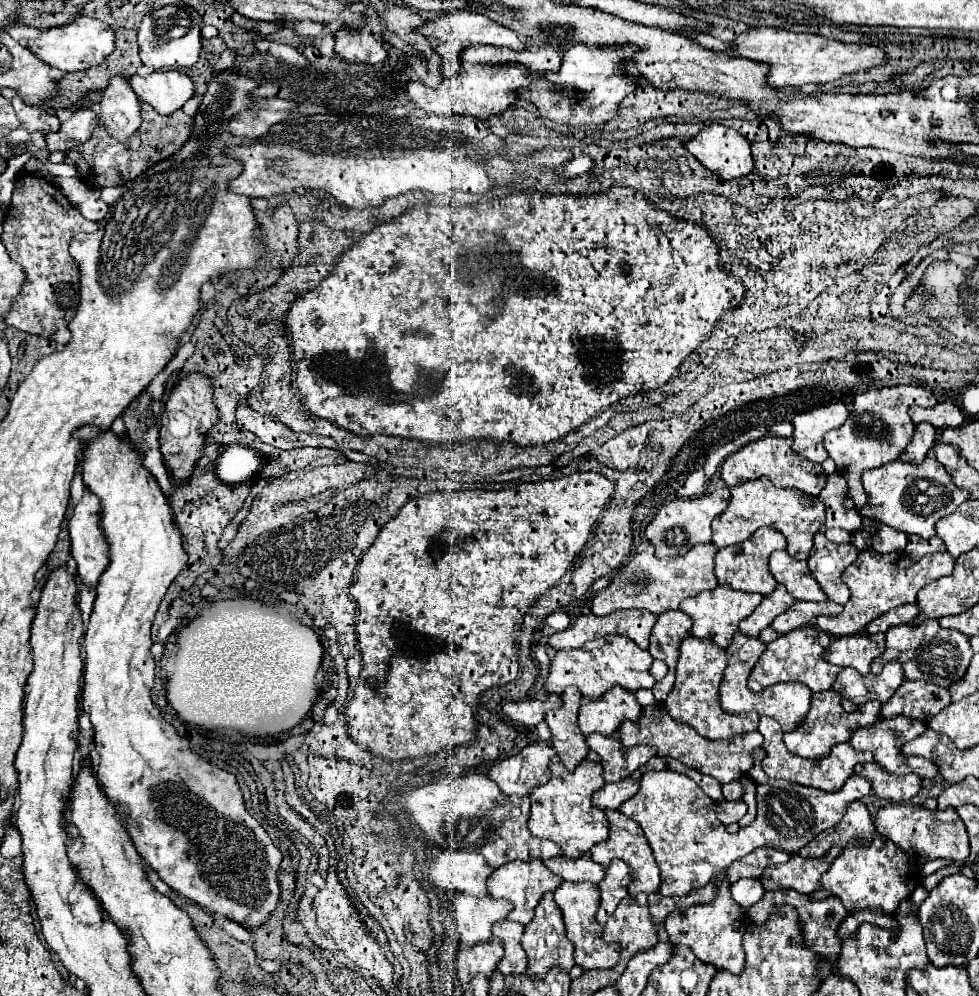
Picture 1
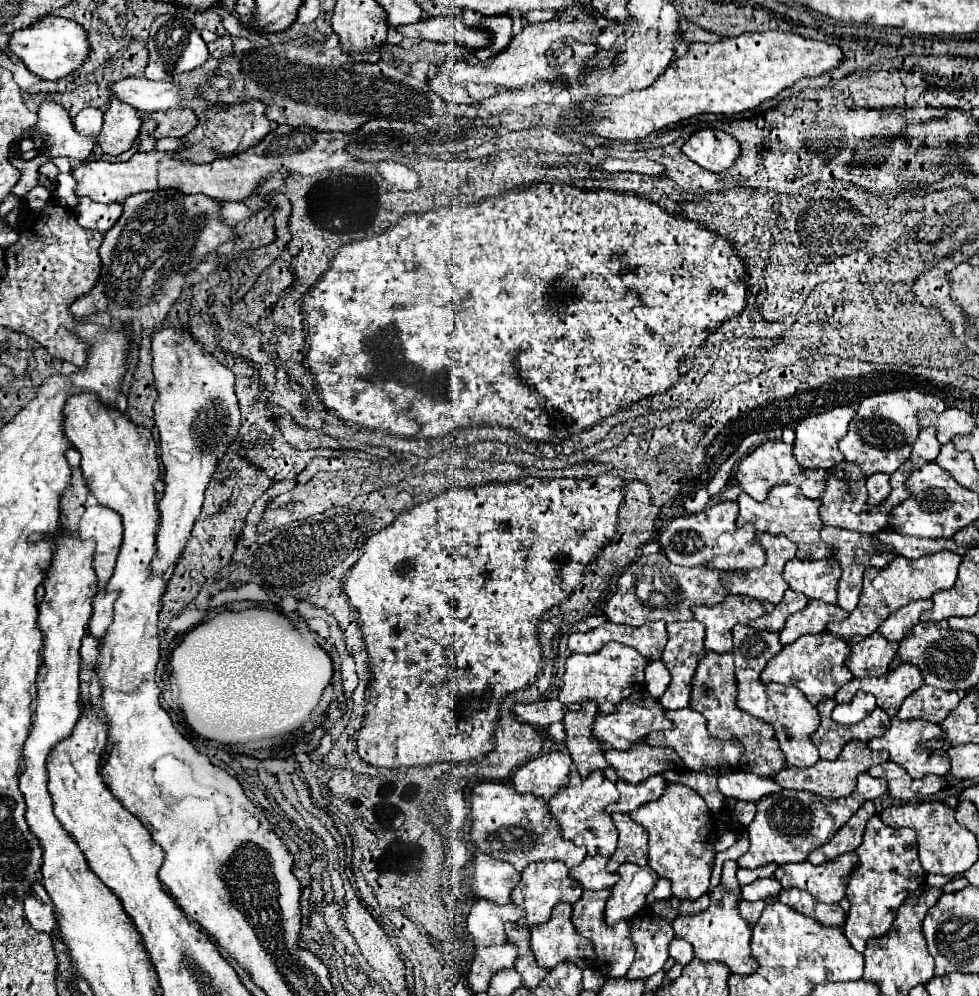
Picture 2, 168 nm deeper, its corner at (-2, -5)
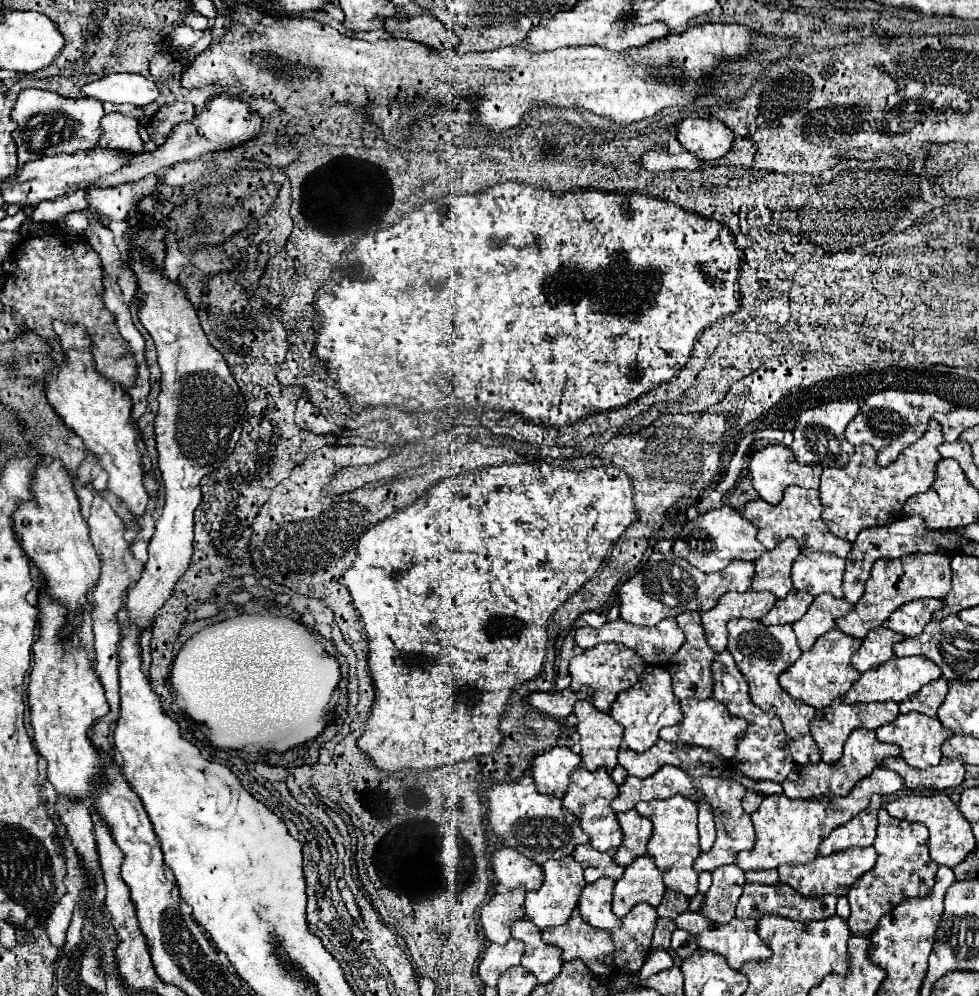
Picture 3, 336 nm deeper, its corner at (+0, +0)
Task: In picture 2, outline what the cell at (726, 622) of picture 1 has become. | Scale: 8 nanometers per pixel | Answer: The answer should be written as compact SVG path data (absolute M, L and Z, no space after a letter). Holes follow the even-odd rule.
M726 596L712 608L694 608L694 618L706 626L706 648L714 652L732 650L732 626L748 624L752 618L764 616L774 604L758 602L746 596Z

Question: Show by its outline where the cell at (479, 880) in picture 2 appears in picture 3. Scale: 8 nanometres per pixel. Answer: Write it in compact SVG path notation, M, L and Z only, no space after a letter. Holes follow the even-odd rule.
M500 847L492 855L492 865L494 877L498 879L498 885L504 889L516 889L520 885L524 885L526 889L538 889L542 885L542 867L518 853L516 849Z

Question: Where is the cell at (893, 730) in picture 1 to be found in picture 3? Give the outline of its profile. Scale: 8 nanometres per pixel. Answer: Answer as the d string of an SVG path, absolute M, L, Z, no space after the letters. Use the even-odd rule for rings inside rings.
M920 713L898 715L896 721L876 729L876 737L882 743L896 743L902 749L902 757L916 769L938 765L942 759L942 743L952 737L950 729L944 729L936 717L924 717Z

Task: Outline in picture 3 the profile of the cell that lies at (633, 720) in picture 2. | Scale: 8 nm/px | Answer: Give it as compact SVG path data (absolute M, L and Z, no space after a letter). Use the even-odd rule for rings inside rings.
M646 665L638 683L622 691L610 709L610 717L624 727L624 745L632 751L646 751L658 741L662 727L678 725L682 721L680 703L672 691L672 675L662 665Z

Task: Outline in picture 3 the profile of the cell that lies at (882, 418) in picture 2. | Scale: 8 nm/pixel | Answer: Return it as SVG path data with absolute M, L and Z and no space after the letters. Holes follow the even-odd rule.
M882 391L866 399L852 425L848 425L846 437L852 445L862 445L862 443L874 445L874 449L878 451L878 463L888 465L898 457L898 453L904 447L918 441L926 433L928 421L934 413L948 413L948 411L950 411L950 403L930 393Z

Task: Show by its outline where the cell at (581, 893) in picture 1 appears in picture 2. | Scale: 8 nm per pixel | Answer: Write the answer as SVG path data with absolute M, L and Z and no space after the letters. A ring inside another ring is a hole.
M584 890L582 896L580 896L580 900L576 900L572 904L572 924L574 924L574 928L576 928L576 932L580 936L592 940L594 952L596 952L594 966L604 976L622 978L626 974L626 970L630 968L632 960L634 960L634 946L630 944L630 936L628 936L628 928L630 928L628 922L620 922L620 924L610 926L610 928L602 922L602 918L604 918L604 904L606 904L608 896L610 896L610 890L602 890L602 892Z

